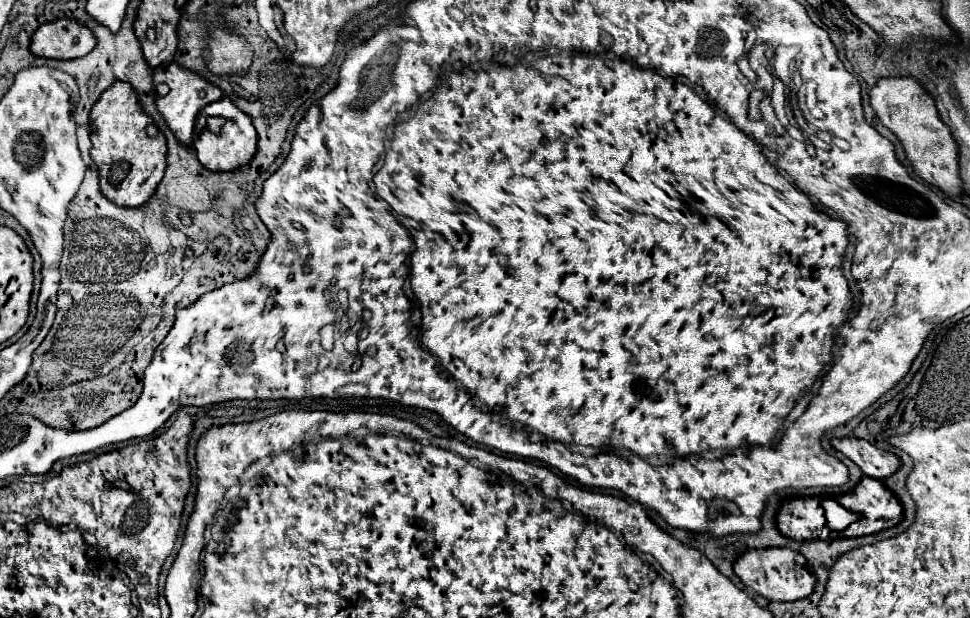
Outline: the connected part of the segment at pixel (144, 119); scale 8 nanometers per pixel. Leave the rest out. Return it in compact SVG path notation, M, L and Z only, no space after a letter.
M117 80L111 88L107 88L101 96L99 102L95 102L93 110L91 110L91 126L95 128L91 132L91 158L93 162L99 166L99 176L101 176L101 192L115 202L117 206L141 206L143 202L147 202L151 198L151 194L155 192L157 184L161 182L165 168L167 168L167 140L165 136L159 132L157 136L149 136L147 126L151 124L151 118L143 112L141 104L139 104L139 96L135 96L135 90L131 88L131 84Z

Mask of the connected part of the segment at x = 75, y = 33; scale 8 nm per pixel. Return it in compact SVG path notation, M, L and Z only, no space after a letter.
M59 18L43 24L31 38L31 52L45 58L81 58L97 44L91 28L75 18Z

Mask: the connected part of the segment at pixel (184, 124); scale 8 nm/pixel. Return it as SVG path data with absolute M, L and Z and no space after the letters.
M171 62L167 68L157 68L157 70L153 70L153 80L155 80L155 84L165 82L165 84L171 88L169 94L163 96L163 98L157 98L155 104L157 104L159 112L165 116L165 120L167 120L169 128L173 130L173 134L175 134L185 146L191 146L193 124L195 124L197 112L199 112L203 106L207 106L207 104L217 102L219 98L223 98L223 90L221 90L219 86L211 84L209 80L205 80L203 76L199 76L197 72L185 68L185 66L181 66L181 64L177 64L177 62Z

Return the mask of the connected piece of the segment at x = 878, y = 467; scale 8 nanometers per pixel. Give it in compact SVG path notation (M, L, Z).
M847 436L847 438L839 438L839 440L831 440L831 444L835 450L839 450L847 458L851 458L865 472L865 476L885 480L885 478L893 476L895 470L901 468L899 456L895 456L893 452L881 450L867 440Z

